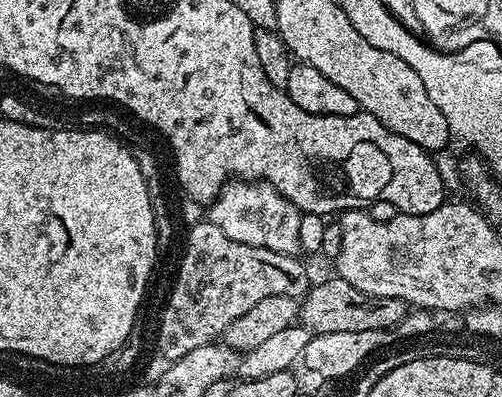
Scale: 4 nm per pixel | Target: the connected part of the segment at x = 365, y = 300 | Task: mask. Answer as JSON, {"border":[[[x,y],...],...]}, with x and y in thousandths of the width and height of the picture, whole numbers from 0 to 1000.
{"border":[[[661,693],[639,718],[624,715],[598,758],[596,816],[627,841],[657,836],[787,831],[813,796],[817,778],[801,753],[739,748],[685,710],[677,695]]]}

